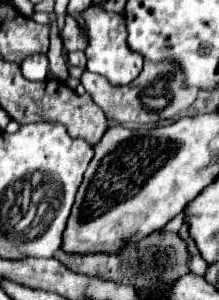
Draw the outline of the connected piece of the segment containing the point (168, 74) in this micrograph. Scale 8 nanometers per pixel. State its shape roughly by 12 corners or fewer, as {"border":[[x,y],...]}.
{"border":[[174,59],[126,87],[84,71],[80,83],[108,119],[158,123],[186,111],[198,87]]}

